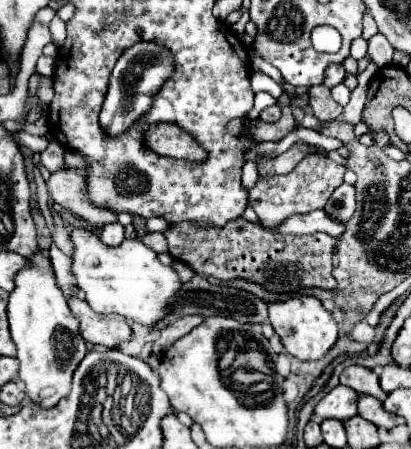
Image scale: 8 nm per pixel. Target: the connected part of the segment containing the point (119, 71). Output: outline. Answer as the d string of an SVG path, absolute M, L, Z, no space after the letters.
M137 42L125 54L119 58L119 62L113 68L109 92L101 110L101 126L109 136L119 136L127 132L149 108L153 96L159 92L163 82L173 72L173 58L171 52L165 46L159 46L155 42Z

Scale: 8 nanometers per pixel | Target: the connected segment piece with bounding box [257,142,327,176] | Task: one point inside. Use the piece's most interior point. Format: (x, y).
(288, 160)

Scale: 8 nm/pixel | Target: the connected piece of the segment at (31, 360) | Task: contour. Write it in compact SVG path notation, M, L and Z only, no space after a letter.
M39 252L29 260L33 266L15 276L15 290L9 296L9 328L17 346L19 378L31 402L43 408L53 408L71 390L71 376L87 354L83 336L79 334L79 320L71 314L67 300L57 288L49 258Z

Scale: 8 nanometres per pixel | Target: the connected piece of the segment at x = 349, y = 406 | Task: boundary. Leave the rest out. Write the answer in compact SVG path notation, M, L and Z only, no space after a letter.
M337 386L333 388L315 408L315 416L319 418L335 418L335 420L349 420L357 416L357 394L351 388Z

